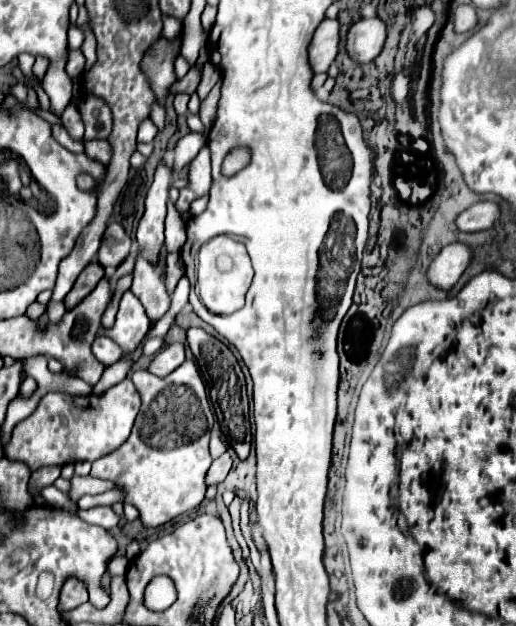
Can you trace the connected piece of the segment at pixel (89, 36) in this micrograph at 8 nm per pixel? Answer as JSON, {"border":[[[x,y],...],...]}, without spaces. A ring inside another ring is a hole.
{"border":[[[83,25],[83,27],[79,27],[79,29],[81,29],[83,35],[85,35],[83,45],[81,45],[81,51],[83,51],[85,59],[87,59],[87,67],[85,67],[85,69],[89,69],[89,67],[95,63],[95,35],[93,35],[93,31],[91,31],[87,25]]]}

